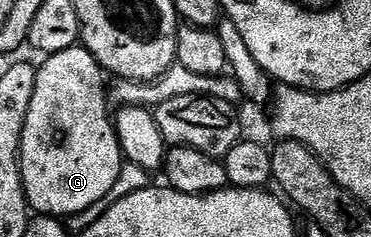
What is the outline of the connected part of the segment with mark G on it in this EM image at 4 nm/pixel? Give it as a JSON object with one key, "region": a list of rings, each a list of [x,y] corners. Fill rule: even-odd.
{"region":[[[78,45],[60,51],[54,55],[48,56],[44,60],[45,64],[37,67],[37,80],[35,81],[35,97],[31,97],[31,109],[27,113],[27,121],[23,125],[23,141],[21,142],[21,176],[23,177],[23,185],[25,192],[29,198],[30,208],[37,215],[52,215],[54,217],[68,217],[73,214],[83,213],[88,206],[93,205],[97,201],[103,201],[111,192],[111,187],[115,185],[119,179],[121,166],[123,164],[123,156],[121,153],[121,142],[117,136],[117,128],[114,120],[109,119],[109,110],[111,104],[107,98],[107,75],[101,66],[98,65],[97,59],[87,50],[84,45]]]}

